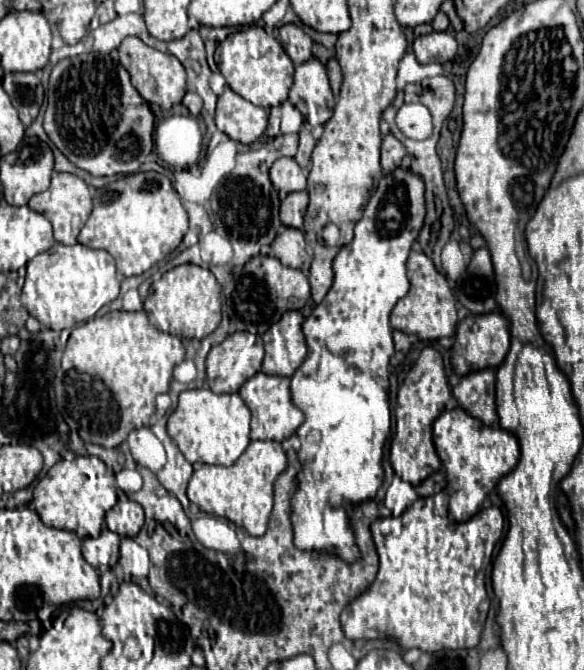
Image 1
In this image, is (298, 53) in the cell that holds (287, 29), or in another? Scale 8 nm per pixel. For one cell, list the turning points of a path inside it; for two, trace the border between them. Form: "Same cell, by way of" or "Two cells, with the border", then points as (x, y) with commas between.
Same cell, by way of (307, 48)

